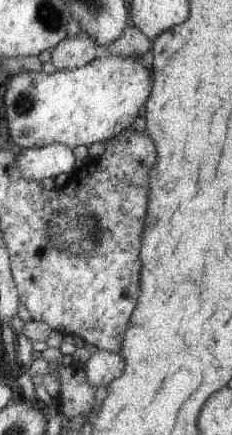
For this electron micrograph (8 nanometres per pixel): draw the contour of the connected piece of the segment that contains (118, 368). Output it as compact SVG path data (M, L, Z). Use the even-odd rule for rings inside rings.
M99 349L82 366L86 371L88 382L98 388L99 386L106 386L118 376L122 376L126 364L118 356L118 353Z

